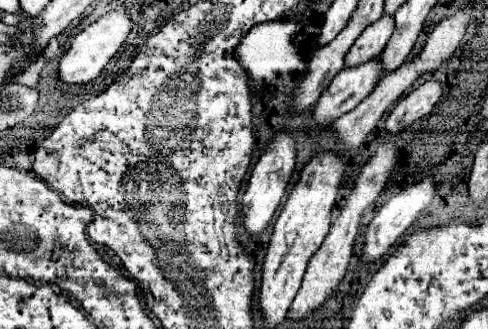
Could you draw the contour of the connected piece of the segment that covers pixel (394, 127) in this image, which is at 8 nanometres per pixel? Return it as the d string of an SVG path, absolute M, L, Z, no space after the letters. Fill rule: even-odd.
M425 82L419 88L411 90L405 98L401 98L391 114L385 120L385 132L401 134L407 130L415 120L425 118L431 114L439 98L443 96L439 82Z

